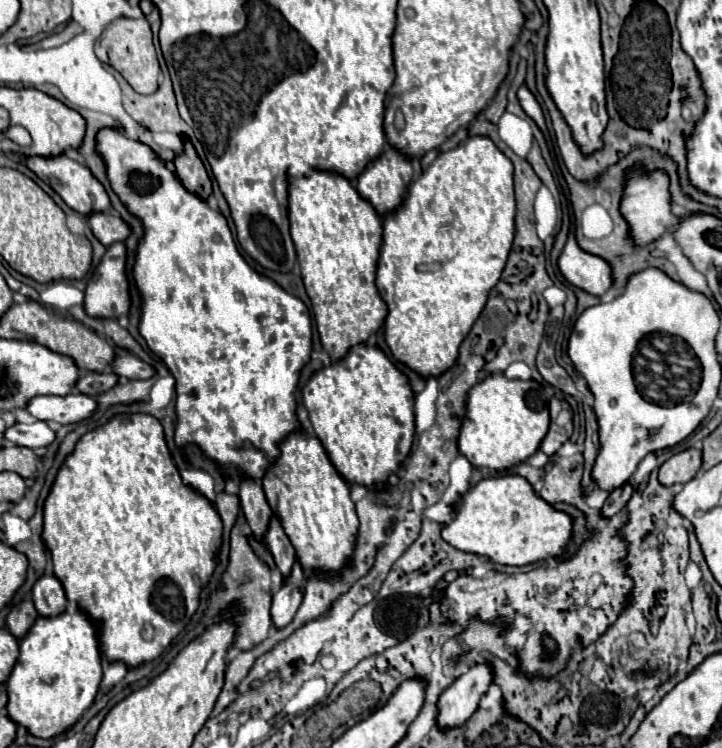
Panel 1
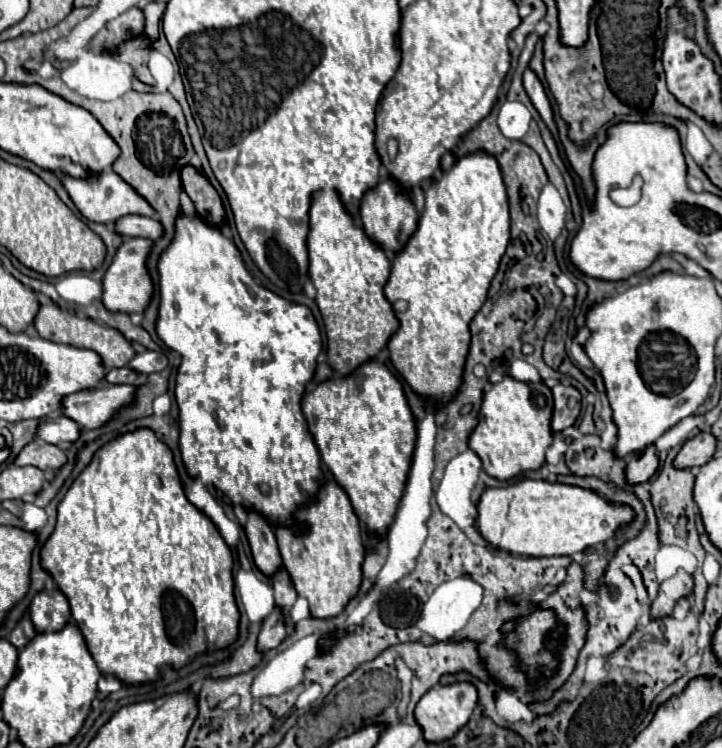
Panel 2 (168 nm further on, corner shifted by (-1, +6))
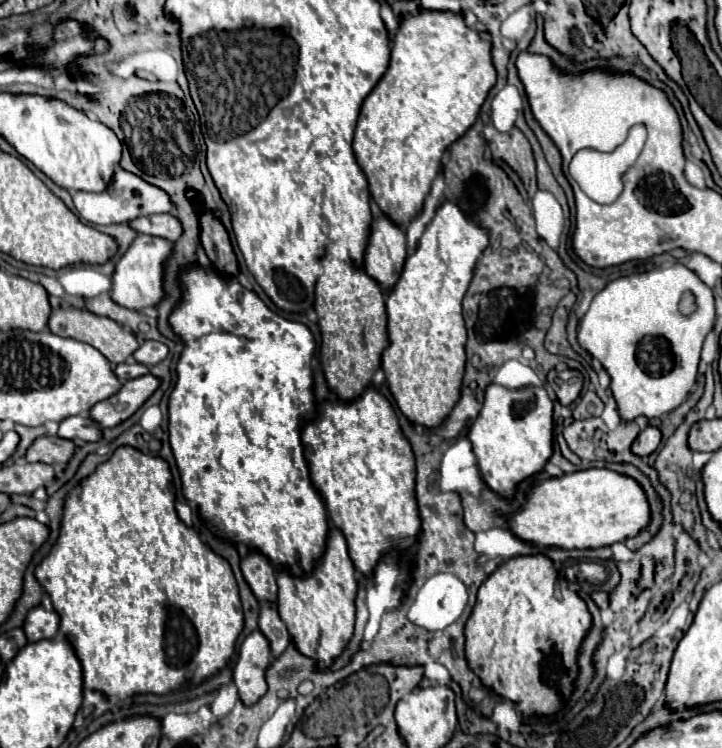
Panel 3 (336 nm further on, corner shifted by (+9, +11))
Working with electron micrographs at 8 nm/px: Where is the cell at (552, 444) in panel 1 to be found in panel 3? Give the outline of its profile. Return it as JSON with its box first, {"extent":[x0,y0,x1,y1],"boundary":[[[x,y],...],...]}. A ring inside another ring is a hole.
{"extent":[548,371,582,407],"boundary":[[[550,371],[548,373],[548,385],[552,387],[558,403],[562,407],[568,407],[572,405],[572,401],[578,397],[580,389],[582,389],[582,375],[578,371]]]}

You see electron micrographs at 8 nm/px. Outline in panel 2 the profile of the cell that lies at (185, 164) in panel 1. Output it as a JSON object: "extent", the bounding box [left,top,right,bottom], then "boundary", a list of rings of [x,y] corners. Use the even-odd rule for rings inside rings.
{"extent":[182,166,224,228],"boundary":[[[186,166],[186,170],[182,170],[182,186],[190,200],[194,202],[198,216],[210,226],[222,228],[224,224],[222,200],[218,192],[210,186],[210,182],[204,176],[200,176],[192,166]]]}

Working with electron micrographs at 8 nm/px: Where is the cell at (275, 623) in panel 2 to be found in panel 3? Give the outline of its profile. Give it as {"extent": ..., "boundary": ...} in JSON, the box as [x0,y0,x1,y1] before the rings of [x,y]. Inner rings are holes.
{"extent":[234,629,270,705],"boundary":[[[260,629],[252,631],[240,651],[238,651],[238,663],[234,671],[234,683],[238,687],[240,699],[244,705],[256,703],[266,693],[266,681],[264,671],[270,663],[270,641],[260,633]]]}

